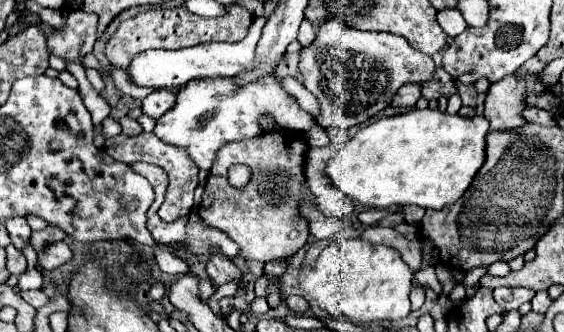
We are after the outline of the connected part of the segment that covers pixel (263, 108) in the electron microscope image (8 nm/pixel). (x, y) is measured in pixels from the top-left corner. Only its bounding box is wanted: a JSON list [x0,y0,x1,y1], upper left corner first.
[154,76,314,170]

